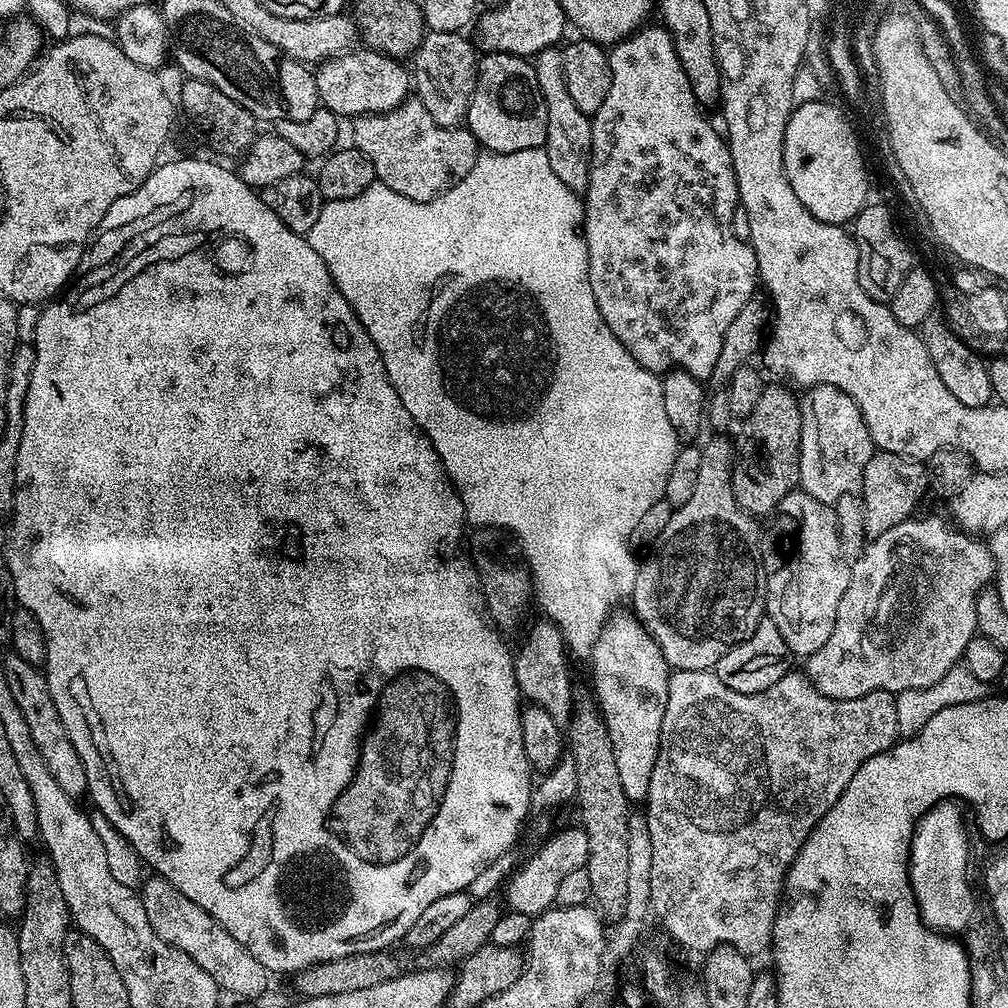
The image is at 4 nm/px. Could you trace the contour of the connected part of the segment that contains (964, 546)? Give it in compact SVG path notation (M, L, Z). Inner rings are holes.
M928 516L925 520L909 518L898 526L890 526L886 534L878 534L871 537L864 545L864 552L857 560L851 561L849 568L850 580L847 582L846 591L838 602L838 613L835 614L834 633L830 639L815 651L812 656L807 657L807 666L804 666L810 681L820 693L835 700L846 701L850 698L864 697L870 692L890 692L893 694L905 691L908 688L926 688L938 682L947 671L961 663L966 642L970 642L976 631L976 599L981 592L985 591L993 583L996 574L996 564L992 560L992 551L983 539L969 534L963 528L957 527L955 523L939 520L936 516Z

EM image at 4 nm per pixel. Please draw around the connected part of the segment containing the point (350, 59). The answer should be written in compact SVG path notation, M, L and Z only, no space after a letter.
M349 50L340 56L332 56L315 69L316 89L320 95L320 104L329 108L338 118L355 118L366 114L382 114L399 106L401 102L410 96L410 72L403 68L401 61L393 56L388 56L381 51L363 50L356 52Z

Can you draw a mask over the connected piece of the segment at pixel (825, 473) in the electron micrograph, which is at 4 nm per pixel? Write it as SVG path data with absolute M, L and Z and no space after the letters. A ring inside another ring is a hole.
M818 384L803 393L800 413L799 487L812 498L818 498L818 502L830 505L835 505L838 498L859 493L866 462L870 462L874 445L854 398L833 384Z

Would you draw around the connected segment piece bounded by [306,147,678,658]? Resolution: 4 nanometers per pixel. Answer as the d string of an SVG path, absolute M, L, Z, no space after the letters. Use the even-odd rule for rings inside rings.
M531 148L530 150L514 150L513 152L489 152L484 150L477 155L470 174L466 174L466 178L462 178L462 182L458 182L451 190L444 192L433 200L427 200L426 202L411 200L394 190L390 190L385 184L377 182L366 190L362 190L362 194L358 194L354 198L327 201L322 206L322 214L318 214L318 222L314 222L314 226L306 234L306 239L310 242L310 246L314 246L318 258L322 258L322 262L326 262L326 270L330 270L330 278L334 278L334 286L338 286L338 290L346 298L346 302L350 302L350 306L362 322L366 334L370 334L370 338L386 366L386 374L390 378L394 390L398 390L398 398L402 398L402 406L406 406L406 410L410 410L410 418L414 418L416 425L423 430L426 438L434 446L434 450L438 450L438 458L442 462L446 474L452 479L452 485L455 486L456 493L460 496L467 523L476 528L493 530L505 528L506 531L513 532L524 543L525 558L523 557L523 559L526 561L526 568L531 576L535 603L537 605L540 603L540 608L544 611L541 613L558 626L558 630L564 635L567 651L573 657L576 655L588 658L591 657L594 642L598 642L609 616L613 615L614 609L617 607L615 604L619 600L627 601L632 595L638 560L637 557L634 558L628 553L628 548L630 549L632 544L634 526L638 526L639 520L644 517L646 510L650 510L650 506L654 506L654 502L665 499L667 479L670 477L671 467L674 466L678 451L678 437L674 426L670 426L670 418L666 418L666 406L662 402L661 377L655 372L646 370L628 353L626 346L622 346L622 342L618 342L618 338L604 321L602 310L598 308L598 302L594 298L594 290L591 289L590 284L588 251L582 235L583 222L583 199L577 193L572 192L570 186L566 186L566 182L562 182L562 178L558 178L558 174L554 174L554 169L550 167L547 148Z

